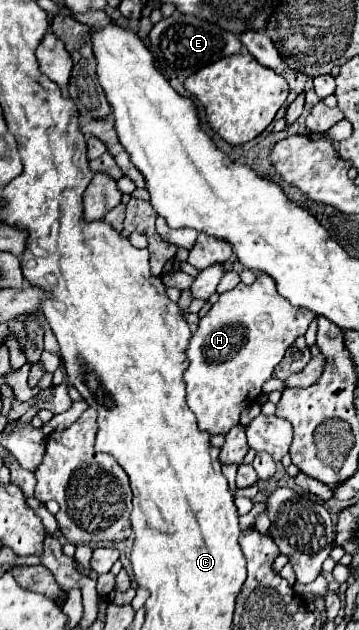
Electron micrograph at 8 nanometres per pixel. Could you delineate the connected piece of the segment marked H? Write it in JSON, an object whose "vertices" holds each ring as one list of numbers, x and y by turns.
{"vertices":[[258,274,256,282,250,286,240,282,236,288,222,292,220,300,212,304,204,318,200,318,198,330,192,334,186,350,186,356,190,360,190,366,184,372,188,392,186,402,188,408,196,414,200,430,206,430,210,434,226,434,232,426,236,426,240,422,242,410,260,396,264,382,270,380,274,366,282,362,288,346,298,336,306,334,306,328,314,318,316,316,310,310,292,306,286,298,280,298,276,284,272,282,272,278,268,278,268,274]]}

